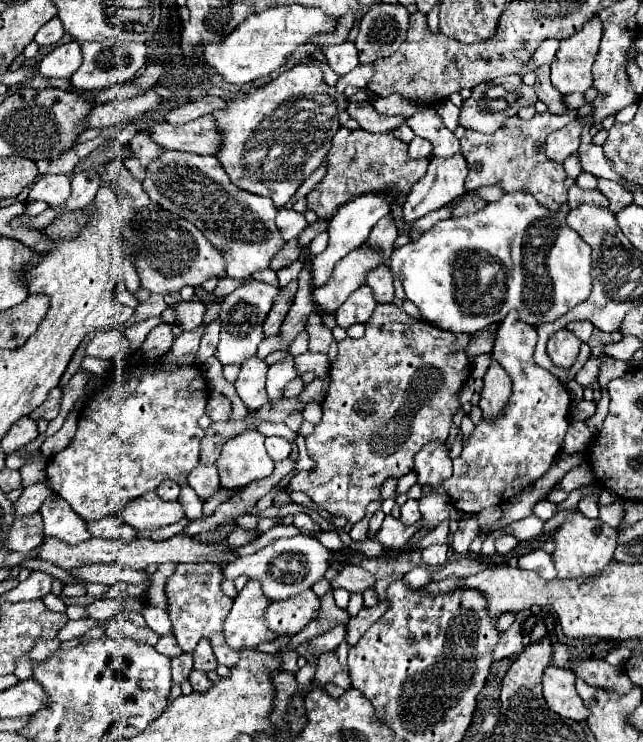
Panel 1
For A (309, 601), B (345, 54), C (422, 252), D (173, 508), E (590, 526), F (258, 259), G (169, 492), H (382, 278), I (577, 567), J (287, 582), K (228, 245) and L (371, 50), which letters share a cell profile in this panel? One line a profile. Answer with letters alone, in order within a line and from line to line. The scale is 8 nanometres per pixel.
A
B
C
D
E I
F K
G
H
J
L

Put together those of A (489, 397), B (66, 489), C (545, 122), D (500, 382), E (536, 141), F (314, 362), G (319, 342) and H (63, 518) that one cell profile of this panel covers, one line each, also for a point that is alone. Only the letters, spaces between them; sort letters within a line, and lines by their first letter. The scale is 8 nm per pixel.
A D
B
C E
F
G
H

